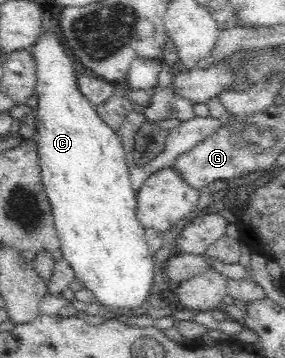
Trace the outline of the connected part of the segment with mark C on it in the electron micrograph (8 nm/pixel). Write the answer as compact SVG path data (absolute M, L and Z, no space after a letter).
M43 29L40 37L32 44L29 51L36 64L36 87L33 98L33 113L36 116L36 150L39 155L44 190L49 203L51 204L54 215L54 226L56 227L60 238L60 249L63 252L63 260L67 261L69 266L73 267L75 278L78 278L79 281L83 282L83 288L91 290L94 300L107 306L107 308L111 308L111 310L117 310L117 312L119 312L121 308L123 308L123 310L135 310L135 308L141 306L149 296L149 291L151 290L151 285L153 283L154 274L152 267L154 263L152 258L153 254L150 253L146 244L144 228L136 218L138 208L136 193L133 191L133 186L131 185L129 172L130 164L127 161L127 154L123 149L121 138L116 133L116 130L113 130L109 125L107 125L107 123L105 123L105 121L103 121L101 115L97 113L95 105L91 104L91 101L81 93L81 89L79 89L79 85L77 85L77 76L79 75L80 68L72 56L67 56L67 50L65 50L63 42L55 36L53 30Z

